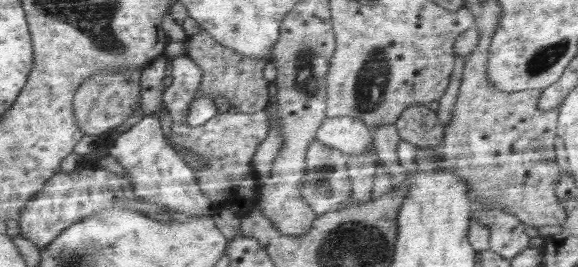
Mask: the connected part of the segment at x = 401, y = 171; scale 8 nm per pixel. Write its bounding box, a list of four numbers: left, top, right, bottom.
[372,124,408,192]

